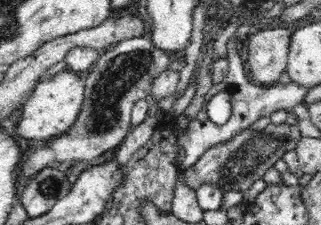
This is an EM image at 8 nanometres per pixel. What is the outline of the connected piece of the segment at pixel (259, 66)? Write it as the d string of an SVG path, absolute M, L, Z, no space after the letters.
M275 24L271 29L257 26L244 45L248 49L250 74L261 86L275 85L287 69L292 31Z

